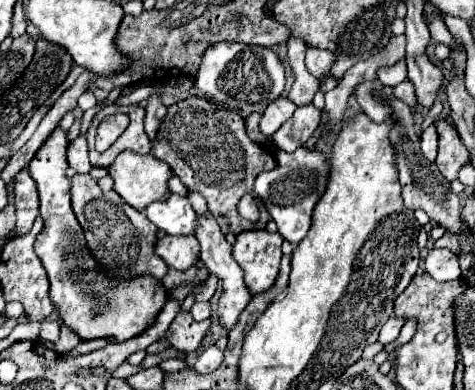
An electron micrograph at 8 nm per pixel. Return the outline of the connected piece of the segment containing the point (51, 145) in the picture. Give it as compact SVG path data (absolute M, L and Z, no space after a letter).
M58 125L50 133L50 137L44 141L44 145L36 151L34 159L28 163L28 171L38 185L40 217L44 219L44 229L36 237L34 249L48 273L50 297L56 303L56 307L60 309L62 323L66 323L74 333L78 333L86 341L96 339L96 337L114 337L120 343L130 337L136 337L138 333L142 333L144 329L154 325L156 315L162 311L162 307L166 303L166 289L162 287L162 283L154 283L154 279L134 279L134 283L116 283L112 279L106 279L106 275L98 269L98 263L92 259L92 255L86 247L82 229L78 227L78 221L74 219L74 213L70 207L70 179L66 177L66 169L68 169L66 153L68 153L68 133L62 131L62 127Z

